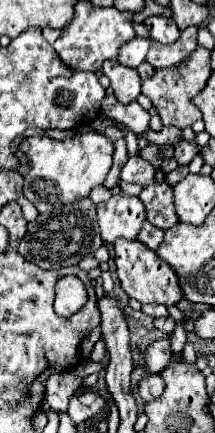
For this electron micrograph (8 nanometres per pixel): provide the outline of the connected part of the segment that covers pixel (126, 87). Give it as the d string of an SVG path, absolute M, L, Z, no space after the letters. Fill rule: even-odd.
M107 60L103 62L103 74L111 80L113 94L121 104L133 102L141 94L141 78L135 68L123 66L117 60Z

